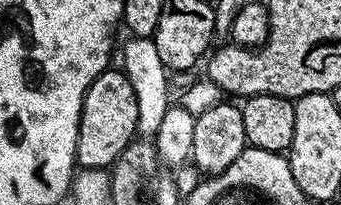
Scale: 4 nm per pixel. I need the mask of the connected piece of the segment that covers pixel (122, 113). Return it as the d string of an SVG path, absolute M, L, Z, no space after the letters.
M109 67L104 70L90 87L84 96L82 103L82 115L78 127L78 143L76 144L76 164L80 169L108 169L115 165L116 160L126 151L126 147L132 144L140 128L140 104L136 98L134 87L130 87L128 76L119 68Z

